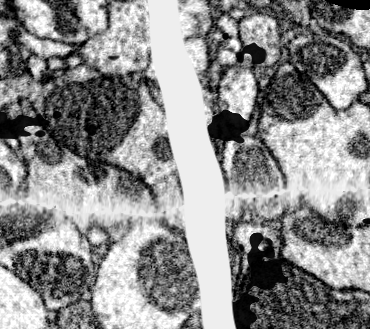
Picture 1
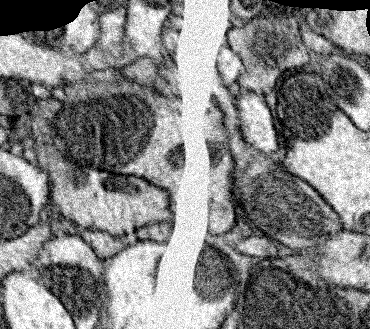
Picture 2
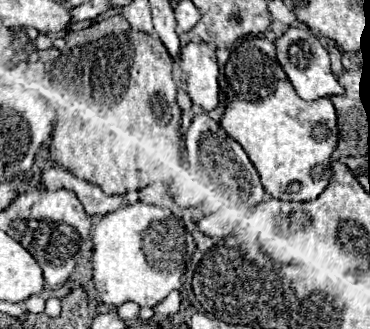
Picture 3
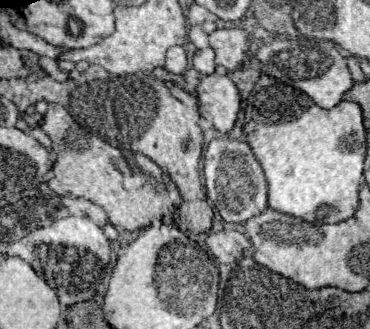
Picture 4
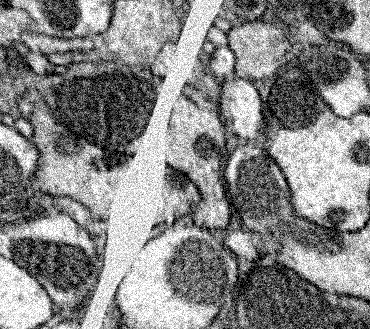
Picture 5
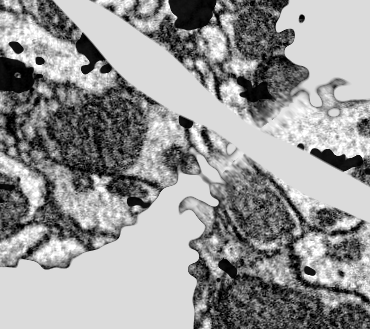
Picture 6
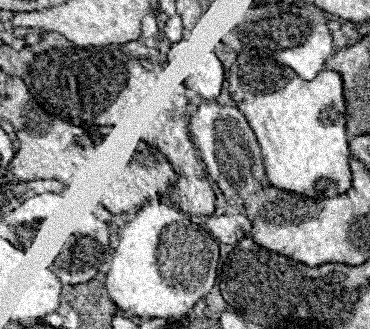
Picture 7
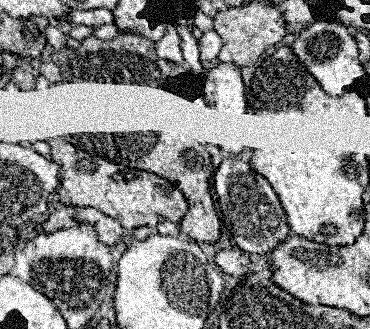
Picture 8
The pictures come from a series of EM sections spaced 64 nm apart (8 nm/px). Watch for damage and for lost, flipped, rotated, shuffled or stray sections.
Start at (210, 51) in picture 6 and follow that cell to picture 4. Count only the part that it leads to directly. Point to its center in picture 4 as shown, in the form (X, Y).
(204, 61)

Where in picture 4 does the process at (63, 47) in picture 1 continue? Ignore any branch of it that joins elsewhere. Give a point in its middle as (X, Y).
(18, 39)

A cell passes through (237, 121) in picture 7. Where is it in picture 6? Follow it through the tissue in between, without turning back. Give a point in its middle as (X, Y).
(259, 210)

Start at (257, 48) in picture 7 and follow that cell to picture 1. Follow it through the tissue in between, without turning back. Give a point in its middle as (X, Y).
(334, 68)

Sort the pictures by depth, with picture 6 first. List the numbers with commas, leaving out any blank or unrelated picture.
6, 2, 3, 8, 5, 1, 4, 7

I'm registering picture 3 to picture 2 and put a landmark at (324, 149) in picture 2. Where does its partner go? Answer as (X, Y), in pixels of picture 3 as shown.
(261, 112)

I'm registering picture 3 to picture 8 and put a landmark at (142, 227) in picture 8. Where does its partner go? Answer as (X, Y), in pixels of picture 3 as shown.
(122, 195)

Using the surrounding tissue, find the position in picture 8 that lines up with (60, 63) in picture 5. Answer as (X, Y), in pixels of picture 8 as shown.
(75, 37)

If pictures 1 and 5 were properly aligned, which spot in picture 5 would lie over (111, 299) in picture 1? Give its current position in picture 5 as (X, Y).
(133, 293)

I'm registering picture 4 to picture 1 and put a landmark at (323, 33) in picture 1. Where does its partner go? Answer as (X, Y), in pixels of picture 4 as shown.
(311, 41)

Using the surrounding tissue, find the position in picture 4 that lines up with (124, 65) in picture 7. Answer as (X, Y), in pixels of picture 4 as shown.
(153, 90)

